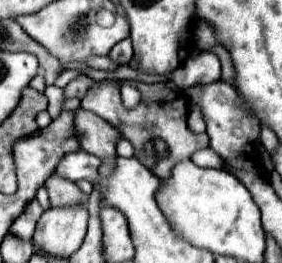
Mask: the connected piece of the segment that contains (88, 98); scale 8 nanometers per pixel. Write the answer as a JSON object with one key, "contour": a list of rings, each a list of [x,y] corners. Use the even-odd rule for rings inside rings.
{"contour":[[[97,81],[89,93],[85,95],[85,99],[81,101],[81,107],[87,109],[87,111],[93,111],[97,113],[99,117],[103,117],[105,121],[109,121],[125,139],[129,139],[135,147],[135,157],[137,157],[137,149],[141,149],[141,143],[149,141],[149,139],[163,139],[169,147],[169,157],[167,159],[161,159],[157,161],[153,167],[149,167],[159,179],[169,179],[171,177],[171,169],[183,161],[183,159],[189,159],[195,151],[199,149],[205,149],[209,147],[209,137],[205,133],[197,135],[193,133],[187,123],[185,123],[185,117],[187,117],[187,109],[189,109],[189,101],[185,95],[179,95],[177,99],[173,101],[165,101],[165,103],[155,103],[155,105],[143,105],[139,103],[135,109],[127,111],[121,103],[121,95],[119,95],[119,87],[111,81],[107,81],[107,85],[101,85],[101,81]]]}

